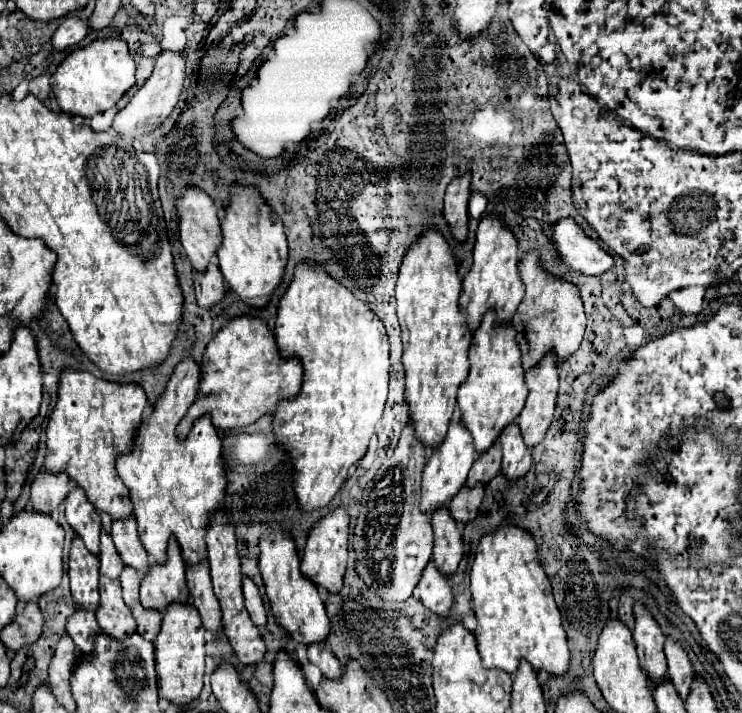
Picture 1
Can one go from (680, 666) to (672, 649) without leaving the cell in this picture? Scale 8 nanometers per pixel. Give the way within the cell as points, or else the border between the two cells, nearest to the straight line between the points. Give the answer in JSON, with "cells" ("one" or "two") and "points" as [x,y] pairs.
{"cells":"one","points":[[680,658]]}

